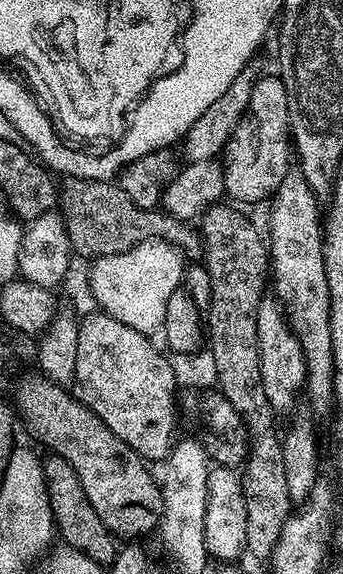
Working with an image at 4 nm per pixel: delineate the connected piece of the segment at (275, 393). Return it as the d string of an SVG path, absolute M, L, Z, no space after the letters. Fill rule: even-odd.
M263 299L260 303L256 315L256 339L260 351L260 379L264 379L264 395L268 395L268 403L274 409L275 414L289 415L294 412L295 405L299 404L300 394L303 392L306 381L306 364L300 343L291 331L289 321L286 320L286 310L277 300Z

